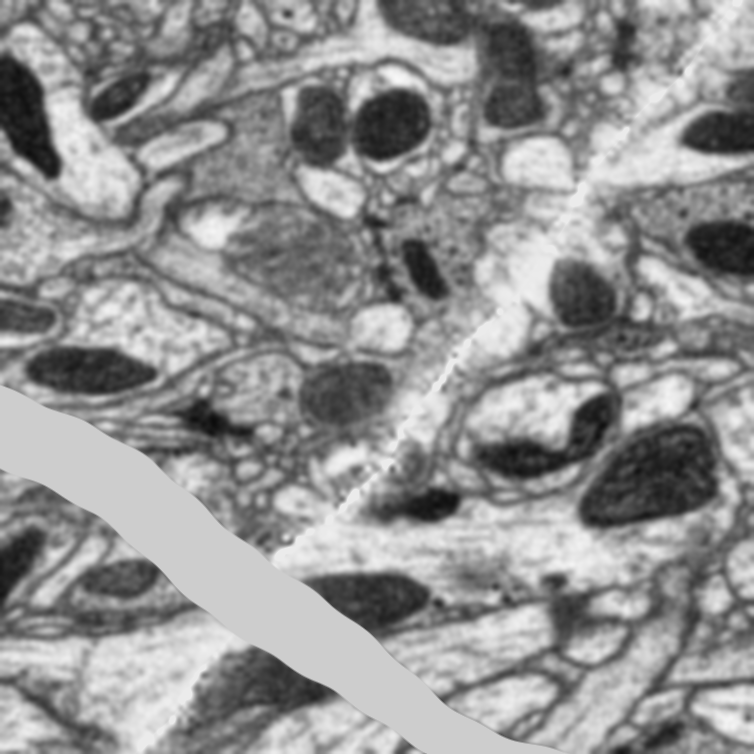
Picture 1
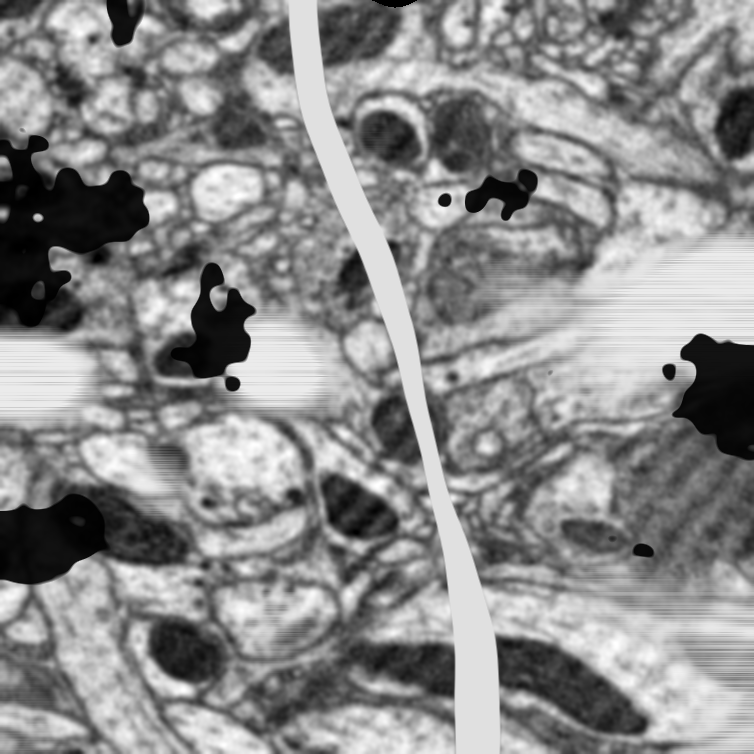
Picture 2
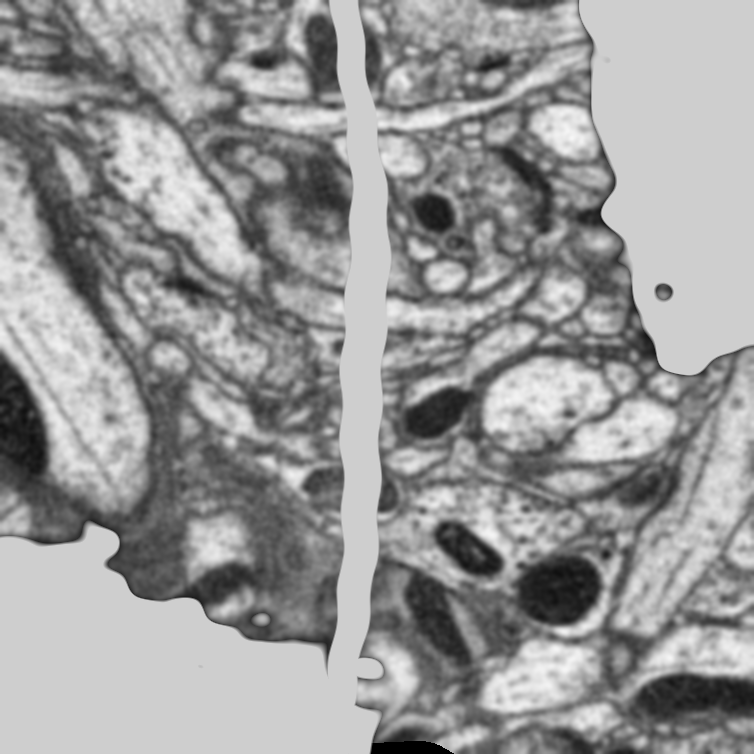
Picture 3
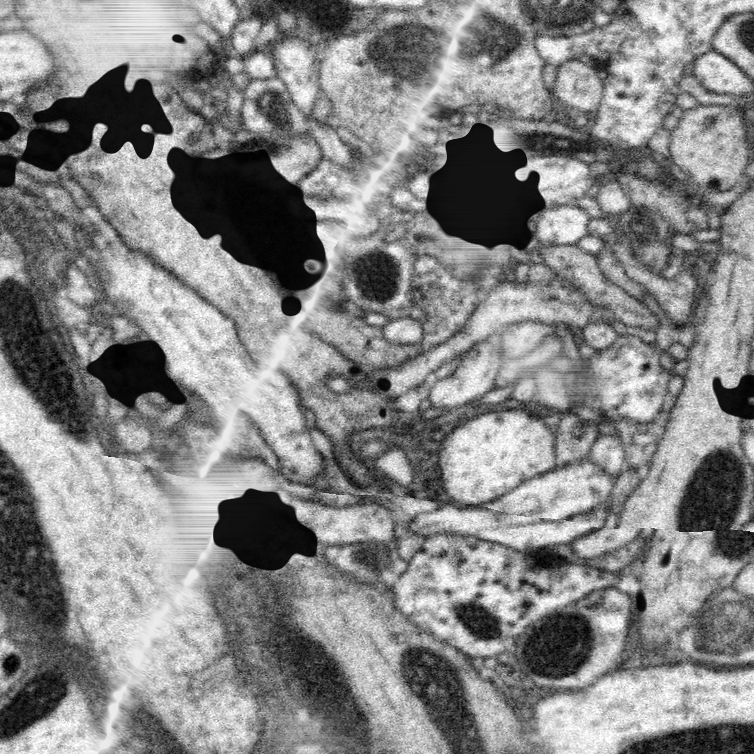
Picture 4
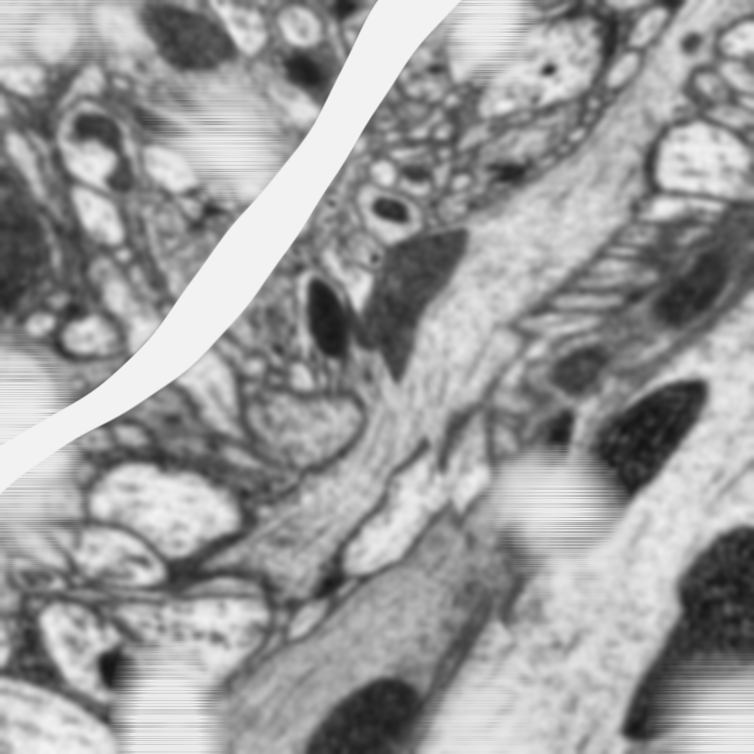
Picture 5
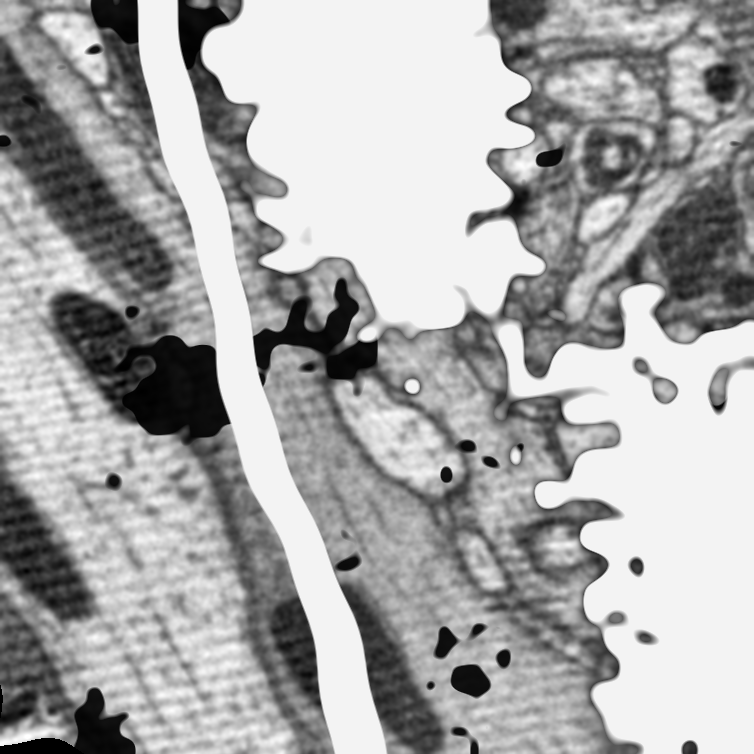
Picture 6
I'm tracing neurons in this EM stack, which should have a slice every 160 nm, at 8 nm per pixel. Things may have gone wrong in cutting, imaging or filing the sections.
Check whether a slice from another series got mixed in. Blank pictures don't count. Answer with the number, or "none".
none

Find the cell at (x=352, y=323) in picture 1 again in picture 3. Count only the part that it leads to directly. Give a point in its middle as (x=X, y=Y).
(x=442, y=278)

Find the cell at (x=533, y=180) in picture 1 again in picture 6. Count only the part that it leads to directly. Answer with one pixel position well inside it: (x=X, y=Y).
(x=526, y=155)

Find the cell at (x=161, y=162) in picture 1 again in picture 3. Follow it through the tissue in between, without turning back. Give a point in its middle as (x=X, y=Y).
(x=272, y=76)

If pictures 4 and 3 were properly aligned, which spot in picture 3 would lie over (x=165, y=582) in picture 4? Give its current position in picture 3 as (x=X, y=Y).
(x=159, y=482)

